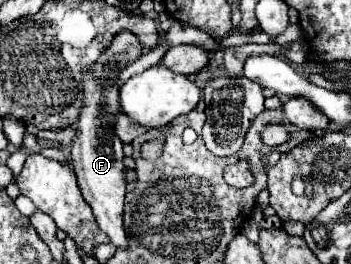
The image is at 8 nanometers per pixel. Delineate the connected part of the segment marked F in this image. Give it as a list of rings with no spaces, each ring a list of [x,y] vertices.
[[[122,30],[114,36],[112,44],[102,52],[102,56],[84,70],[84,100],[82,108],[76,118],[76,136],[72,140],[72,164],[78,178],[78,186],[82,190],[84,200],[90,204],[96,222],[104,234],[108,234],[110,242],[116,248],[126,244],[126,232],[122,226],[122,208],[124,208],[124,194],[126,194],[126,180],[124,180],[124,152],[122,142],[116,136],[116,114],[120,112],[118,104],[118,78],[120,72],[142,56],[142,44],[136,34],[130,30]]]

